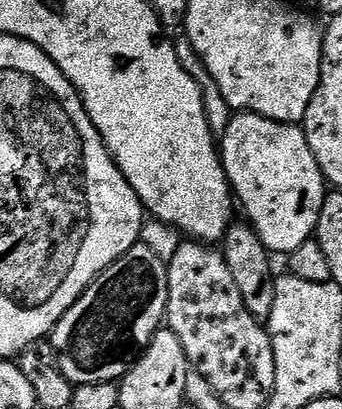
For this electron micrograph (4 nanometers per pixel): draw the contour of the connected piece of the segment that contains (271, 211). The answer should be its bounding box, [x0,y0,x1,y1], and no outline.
[218,112,326,255]

